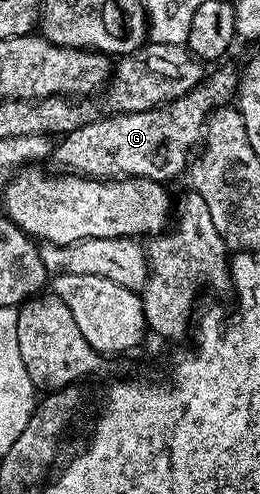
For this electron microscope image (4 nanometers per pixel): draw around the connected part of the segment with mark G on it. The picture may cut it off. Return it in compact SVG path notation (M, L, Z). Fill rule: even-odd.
M225 66L222 70L206 73L201 83L187 96L179 96L179 100L164 102L161 106L151 108L147 112L127 112L126 114L110 113L110 118L98 117L96 122L88 122L64 135L61 142L52 147L52 161L57 161L62 171L80 174L87 178L150 178L162 184L168 178L177 178L186 173L187 163L191 155L198 149L207 129L210 114L221 106L228 106L234 101L237 93L239 74L236 69Z

